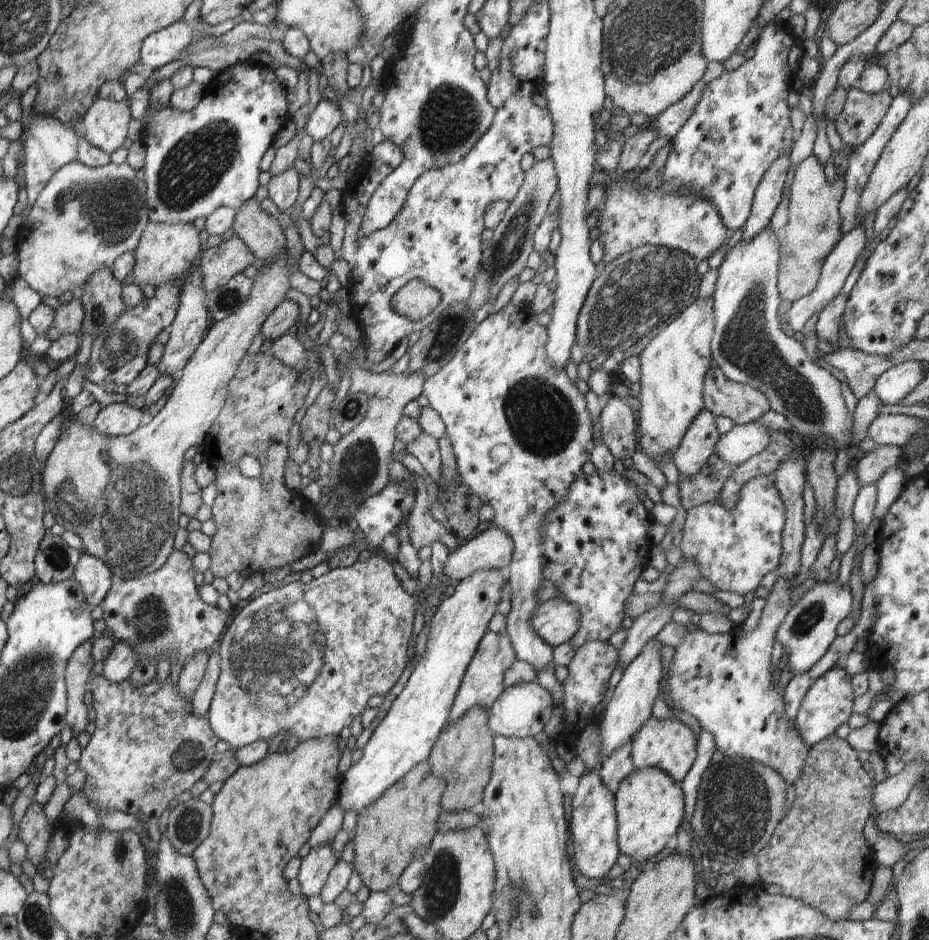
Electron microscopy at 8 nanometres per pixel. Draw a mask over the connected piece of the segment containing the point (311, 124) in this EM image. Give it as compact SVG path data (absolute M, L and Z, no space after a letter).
M328 99L321 100L308 118L306 133L314 142L330 138L332 132L341 122L341 118L342 111L336 106L336 102Z

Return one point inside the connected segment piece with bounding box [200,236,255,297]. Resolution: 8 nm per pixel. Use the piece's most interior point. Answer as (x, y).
(218, 265)

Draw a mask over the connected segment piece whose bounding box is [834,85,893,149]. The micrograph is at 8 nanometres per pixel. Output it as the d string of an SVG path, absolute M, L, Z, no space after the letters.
M887 86L877 94L866 94L859 88L847 92L842 113L834 122L836 131L846 146L858 148L880 126L893 100Z

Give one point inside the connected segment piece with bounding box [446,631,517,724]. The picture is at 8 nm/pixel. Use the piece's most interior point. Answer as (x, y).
(481, 686)

